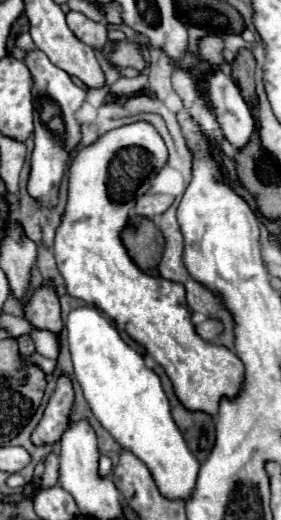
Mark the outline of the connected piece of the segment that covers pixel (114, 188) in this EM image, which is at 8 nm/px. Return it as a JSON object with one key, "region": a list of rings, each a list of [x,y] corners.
{"region":[[[138,120],[126,126],[108,130],[90,146],[80,148],[78,154],[70,162],[68,202],[60,218],[60,224],[56,228],[52,250],[54,250],[58,270],[64,276],[66,292],[74,298],[94,304],[114,324],[118,324],[118,330],[126,332],[136,344],[140,344],[146,350],[146,354],[152,356],[166,370],[168,378],[172,380],[178,400],[188,410],[202,410],[202,412],[216,414],[216,404],[220,404],[220,396],[224,396],[224,392],[236,392],[236,388],[240,388],[240,372],[244,372],[244,368],[240,368],[240,358],[226,346],[202,340],[196,334],[192,312],[186,304],[184,286],[172,280],[144,274],[132,262],[132,258],[128,256],[122,244],[122,230],[126,228],[130,210],[136,204],[138,188],[154,172],[154,164],[164,164],[164,162],[168,162],[166,144],[162,136],[156,132],[156,128],[146,120]]]}

